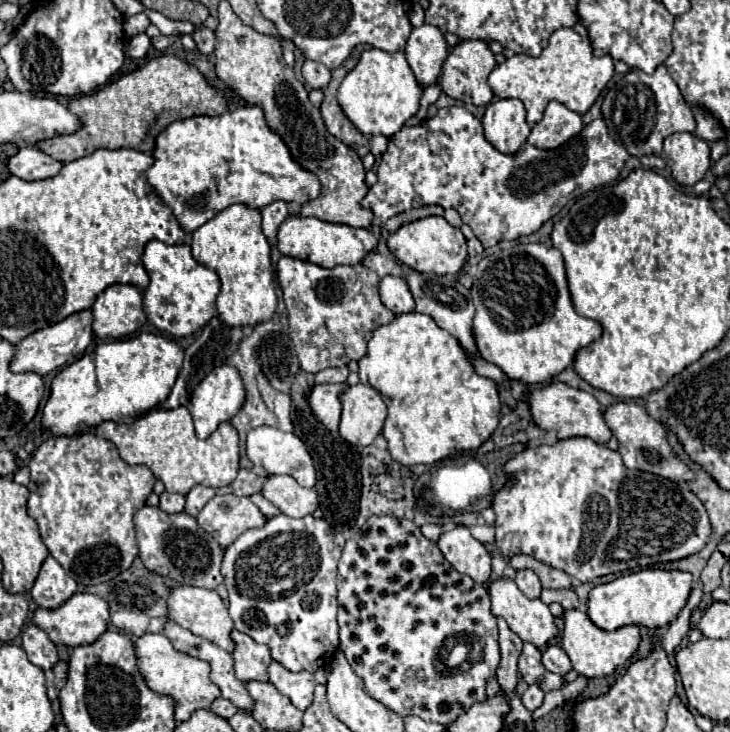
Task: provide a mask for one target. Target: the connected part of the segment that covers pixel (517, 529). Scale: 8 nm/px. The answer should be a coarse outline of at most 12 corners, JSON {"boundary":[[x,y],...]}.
{"boundary":[[587,437],[503,467],[495,545],[581,583],[699,553],[685,485]]}

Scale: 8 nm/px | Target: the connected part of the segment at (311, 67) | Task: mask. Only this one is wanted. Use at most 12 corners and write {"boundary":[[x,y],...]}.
{"boundary":[[307,59],[303,77],[311,87],[323,89],[331,79],[325,65]]}

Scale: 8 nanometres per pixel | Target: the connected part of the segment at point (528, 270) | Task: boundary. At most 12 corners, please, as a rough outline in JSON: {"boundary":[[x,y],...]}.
{"boundary":[[563,255],[479,261],[473,329],[511,381],[547,383],[603,333],[575,313]]}

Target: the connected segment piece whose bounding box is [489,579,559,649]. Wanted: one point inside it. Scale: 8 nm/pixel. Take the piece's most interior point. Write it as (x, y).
(531, 619)

